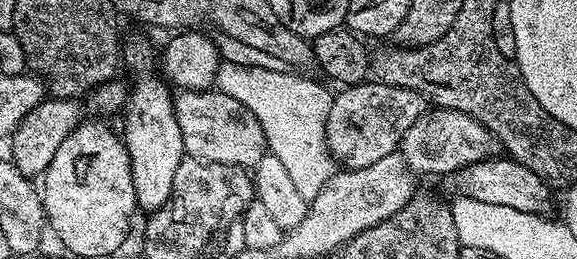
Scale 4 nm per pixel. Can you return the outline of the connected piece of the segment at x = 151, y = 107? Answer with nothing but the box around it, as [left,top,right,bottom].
[120,76,185,214]

